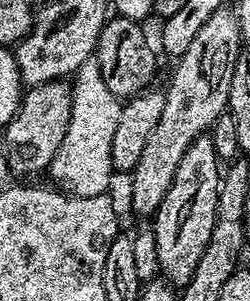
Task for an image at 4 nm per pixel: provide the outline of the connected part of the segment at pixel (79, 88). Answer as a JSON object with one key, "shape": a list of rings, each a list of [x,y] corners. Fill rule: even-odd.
{"shape":[[[86,60],[77,69],[72,79],[71,89],[73,91],[72,118],[69,120],[60,151],[56,151],[52,159],[48,176],[55,181],[51,181],[55,186],[64,186],[75,196],[95,197],[109,190],[112,175],[114,176],[111,145],[113,132],[116,131],[120,121],[122,103],[107,87],[102,78],[102,71],[94,77],[88,75]]]}

